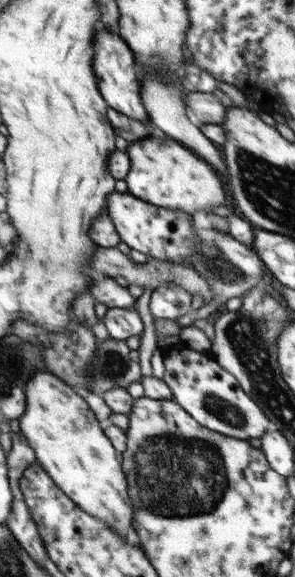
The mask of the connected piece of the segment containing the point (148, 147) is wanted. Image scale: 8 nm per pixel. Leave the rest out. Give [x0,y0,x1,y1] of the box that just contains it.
[126,139,226,217]

